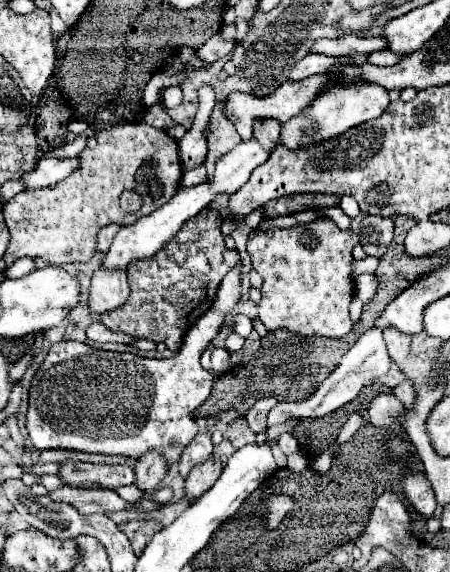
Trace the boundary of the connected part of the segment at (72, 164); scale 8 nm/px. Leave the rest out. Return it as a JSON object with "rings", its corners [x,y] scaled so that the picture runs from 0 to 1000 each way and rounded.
{"rings":[[[98,274],[89,278],[84,292],[71,299],[49,302],[49,316],[58,316],[62,330],[84,330],[84,327],[107,327],[116,320],[129,320],[160,306],[178,292],[173,274],[156,278],[129,278],[129,274]]]}

